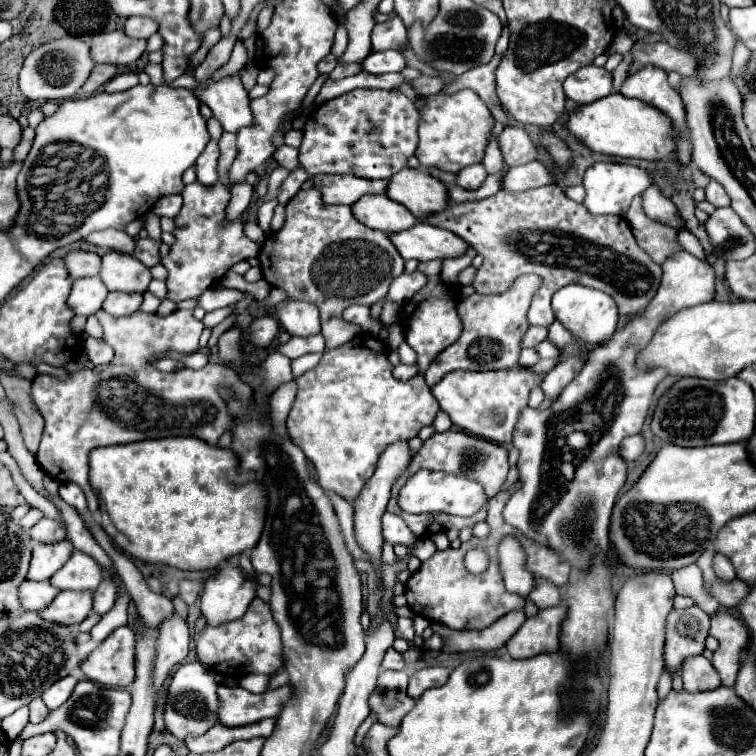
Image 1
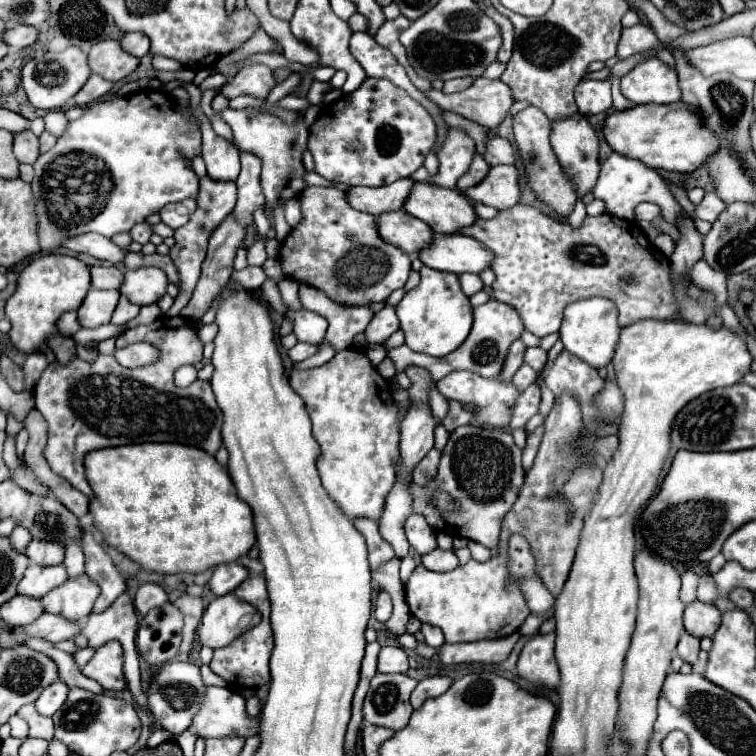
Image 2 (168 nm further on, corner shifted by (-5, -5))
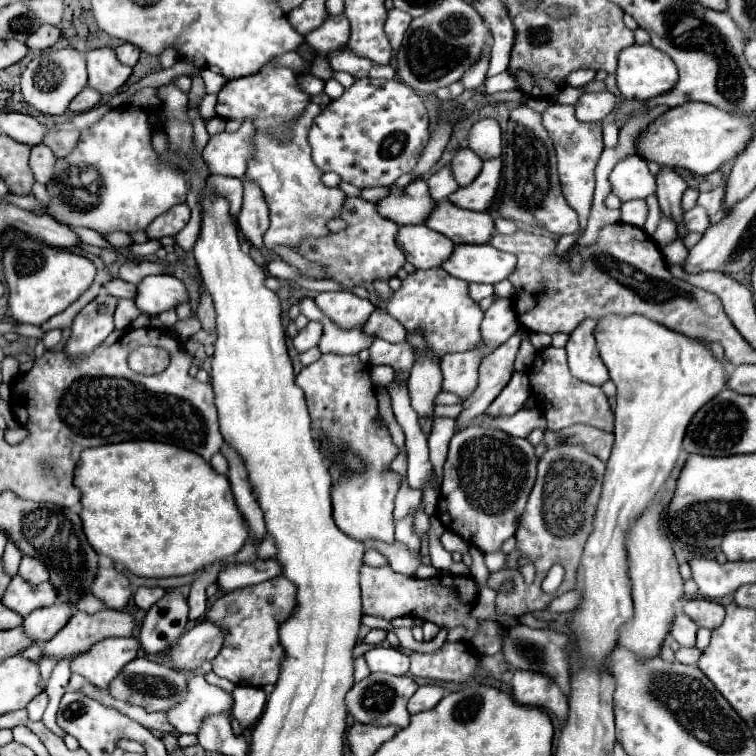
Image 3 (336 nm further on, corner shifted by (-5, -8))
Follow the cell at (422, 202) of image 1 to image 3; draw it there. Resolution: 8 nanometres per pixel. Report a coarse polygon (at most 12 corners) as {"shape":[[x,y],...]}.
{"shape":[[437,202],[425,226],[455,244],[485,244],[489,212]]}

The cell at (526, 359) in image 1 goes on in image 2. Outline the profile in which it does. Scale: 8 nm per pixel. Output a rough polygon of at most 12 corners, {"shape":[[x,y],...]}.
{"shape":[[527,363],[519,367],[511,383],[525,391],[537,381],[537,371]]}

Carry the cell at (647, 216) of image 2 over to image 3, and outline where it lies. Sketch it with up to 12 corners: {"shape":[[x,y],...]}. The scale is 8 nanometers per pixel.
{"shape":[[645,200],[621,206],[621,220],[641,228],[647,220]]}

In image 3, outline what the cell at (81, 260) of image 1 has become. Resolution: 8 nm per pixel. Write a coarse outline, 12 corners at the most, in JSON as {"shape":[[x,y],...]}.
{"shape":[[111,278],[103,284],[115,298],[135,298],[135,284]]}

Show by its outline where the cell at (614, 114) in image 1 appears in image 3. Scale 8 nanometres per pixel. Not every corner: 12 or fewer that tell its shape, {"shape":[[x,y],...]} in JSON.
{"shape":[[669,108],[637,154],[705,176],[753,138],[753,116]]}

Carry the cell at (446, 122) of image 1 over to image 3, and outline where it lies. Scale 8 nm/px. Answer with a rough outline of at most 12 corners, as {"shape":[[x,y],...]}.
{"shape":[[443,166],[427,178],[435,202],[447,200],[459,188],[451,166]]}

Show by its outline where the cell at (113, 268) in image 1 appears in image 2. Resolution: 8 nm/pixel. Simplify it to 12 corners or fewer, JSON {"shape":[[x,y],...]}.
{"shape":[[157,267],[125,271],[119,289],[135,305],[157,303],[169,279]]}

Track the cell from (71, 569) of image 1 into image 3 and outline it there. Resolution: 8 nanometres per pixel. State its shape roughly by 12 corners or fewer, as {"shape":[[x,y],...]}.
{"shape":[[71,602],[39,608],[23,620],[23,630],[47,642],[73,614]]}

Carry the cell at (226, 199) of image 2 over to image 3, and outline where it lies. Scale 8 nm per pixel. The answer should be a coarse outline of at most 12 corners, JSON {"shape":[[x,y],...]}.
{"shape":[[210,175],[207,188],[229,200],[231,216],[243,204],[239,178]]}

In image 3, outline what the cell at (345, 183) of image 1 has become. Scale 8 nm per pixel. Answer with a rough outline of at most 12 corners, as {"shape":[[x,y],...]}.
{"shape":[[427,182],[391,186],[377,202],[395,224],[423,222],[435,202]]}

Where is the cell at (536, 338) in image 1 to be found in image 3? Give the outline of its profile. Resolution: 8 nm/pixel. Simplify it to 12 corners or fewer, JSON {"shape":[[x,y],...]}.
{"shape":[[519,332],[479,366],[479,386],[463,402],[457,428],[491,406],[511,380]]}

